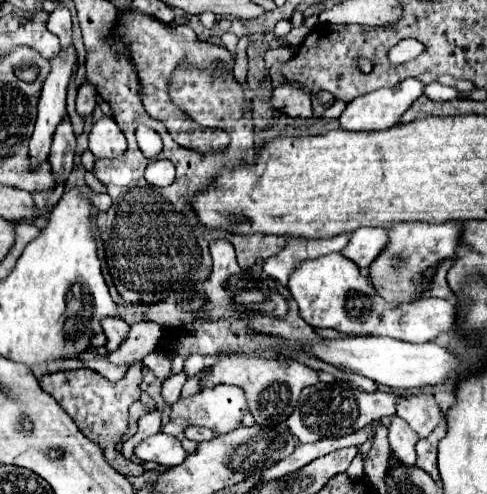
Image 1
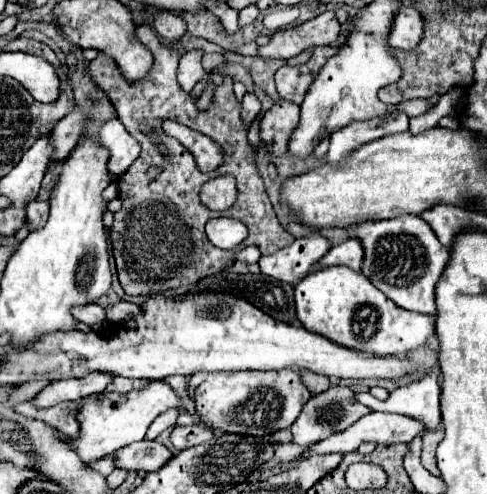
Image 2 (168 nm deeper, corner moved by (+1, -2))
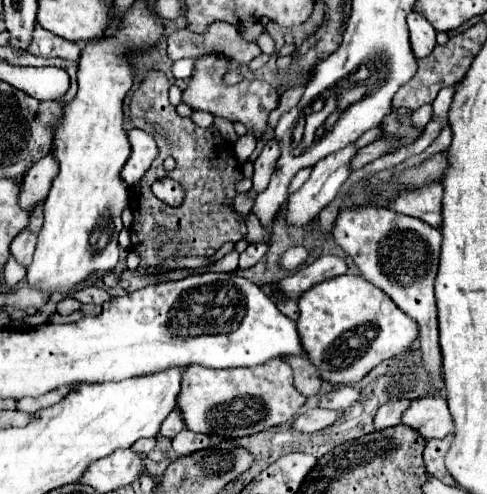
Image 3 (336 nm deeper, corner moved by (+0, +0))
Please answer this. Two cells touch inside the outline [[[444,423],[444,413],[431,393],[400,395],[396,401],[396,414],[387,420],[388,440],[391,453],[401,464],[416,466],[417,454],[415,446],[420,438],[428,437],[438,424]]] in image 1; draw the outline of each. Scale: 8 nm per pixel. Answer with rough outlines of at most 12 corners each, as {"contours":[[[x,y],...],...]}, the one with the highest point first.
{"contours":[[[431,393],[400,395],[395,416],[420,438],[444,413]],[[392,415],[387,420],[391,453],[416,466],[420,436]]]}

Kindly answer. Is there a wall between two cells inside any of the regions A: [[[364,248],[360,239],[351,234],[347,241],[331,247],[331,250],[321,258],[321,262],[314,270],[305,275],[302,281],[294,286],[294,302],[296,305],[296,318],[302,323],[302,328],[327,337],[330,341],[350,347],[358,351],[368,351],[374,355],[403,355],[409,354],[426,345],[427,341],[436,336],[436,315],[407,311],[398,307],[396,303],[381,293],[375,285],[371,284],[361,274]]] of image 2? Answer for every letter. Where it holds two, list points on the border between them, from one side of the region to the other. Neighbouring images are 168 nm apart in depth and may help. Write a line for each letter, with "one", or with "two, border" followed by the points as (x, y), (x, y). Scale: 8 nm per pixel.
A: two, border (314, 270), (322, 266), (344, 264), (359, 272)

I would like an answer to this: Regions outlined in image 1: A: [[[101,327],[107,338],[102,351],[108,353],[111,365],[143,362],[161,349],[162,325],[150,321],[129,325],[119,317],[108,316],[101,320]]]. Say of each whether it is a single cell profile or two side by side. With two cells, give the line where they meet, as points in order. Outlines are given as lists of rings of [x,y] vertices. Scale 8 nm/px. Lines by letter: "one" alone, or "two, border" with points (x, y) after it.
A: two, border (129, 325), (120, 344), (107, 352)

